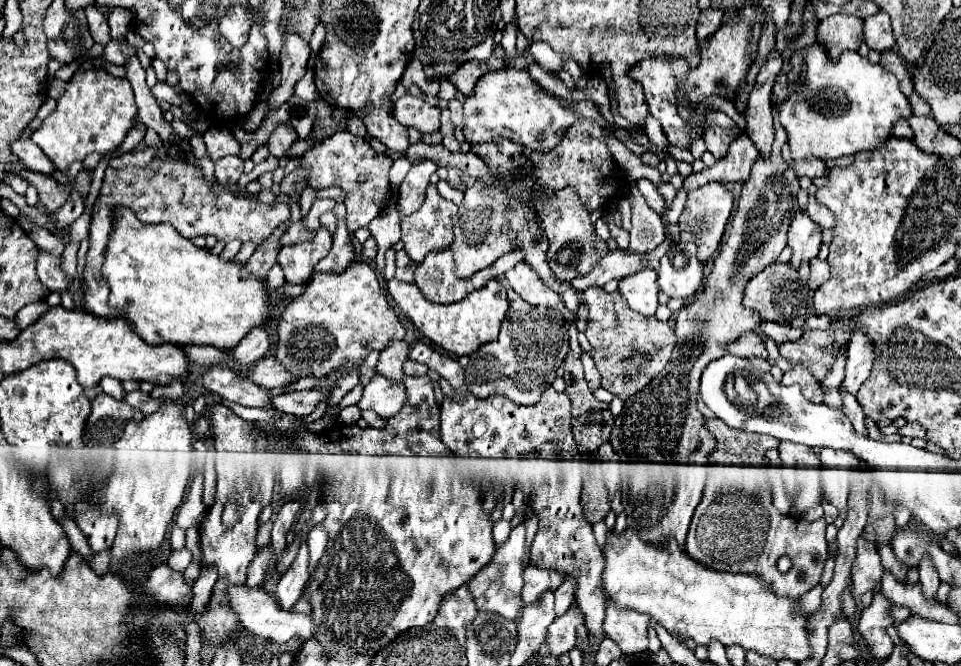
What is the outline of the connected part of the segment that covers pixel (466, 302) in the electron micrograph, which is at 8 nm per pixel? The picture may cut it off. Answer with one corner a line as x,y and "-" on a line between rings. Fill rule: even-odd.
398,279
388,281
388,293
392,295
396,305
406,313
406,317
410,317
414,327
426,339
430,339
434,345
442,347
444,351
448,351
452,355
470,355
482,343
494,341
498,337
500,323
508,309
506,289
500,281
490,281
484,289
478,289
474,293
470,293
466,299
452,303
452,305
430,303
414,283
402,283
-
452,347
466,347
466,349
452,349

